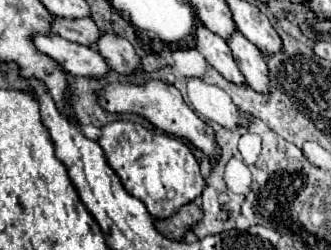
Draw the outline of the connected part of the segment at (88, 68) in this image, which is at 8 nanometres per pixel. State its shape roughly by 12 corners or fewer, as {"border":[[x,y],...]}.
{"border":[[35,36],[37,50],[73,76],[105,78],[105,58],[61,36]]}

